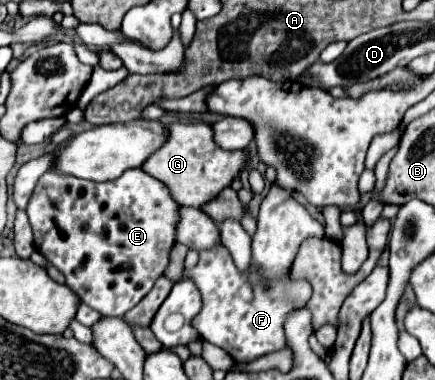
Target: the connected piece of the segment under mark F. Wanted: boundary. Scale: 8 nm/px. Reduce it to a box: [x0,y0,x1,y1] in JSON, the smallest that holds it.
[184,183,324,361]

